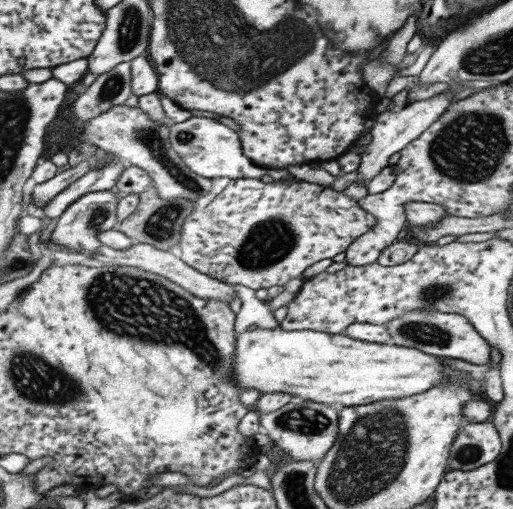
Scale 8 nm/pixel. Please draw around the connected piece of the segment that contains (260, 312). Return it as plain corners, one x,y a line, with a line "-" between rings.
229,285
240,299
239,312
235,315
235,337
244,332
249,326
259,329
275,329
278,322
265,303
255,297
255,291
241,285

